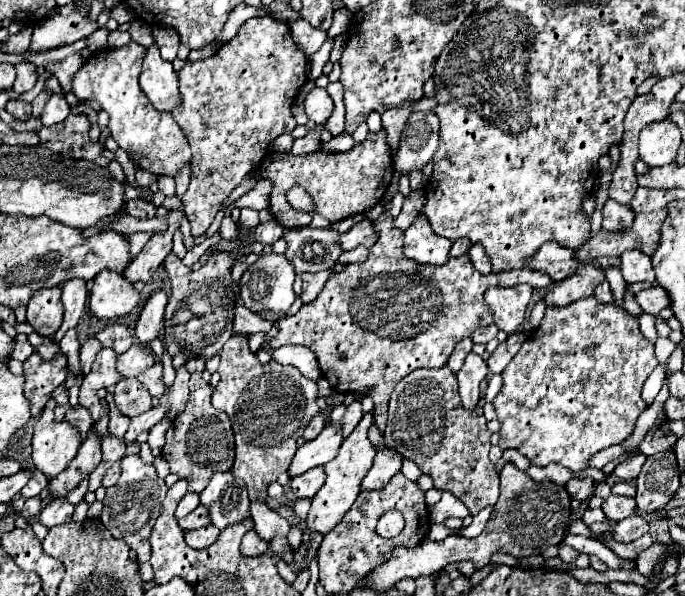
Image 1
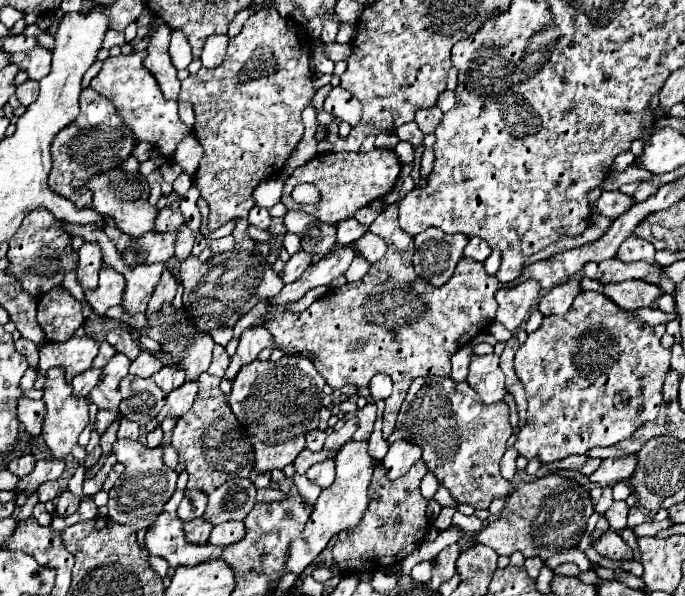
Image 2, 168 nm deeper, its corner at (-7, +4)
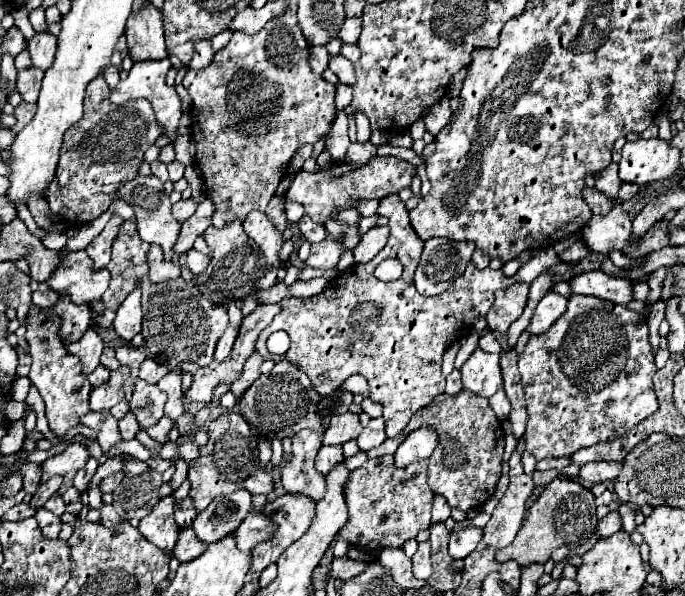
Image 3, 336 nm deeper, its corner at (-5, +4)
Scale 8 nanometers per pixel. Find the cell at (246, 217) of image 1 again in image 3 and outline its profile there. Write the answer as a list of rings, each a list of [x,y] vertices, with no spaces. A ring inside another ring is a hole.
[[[250,212],[250,216],[244,220],[244,232],[250,236],[262,250],[266,258],[266,268],[276,268],[284,266],[280,260],[280,250],[284,244],[282,232],[266,218],[264,212]]]

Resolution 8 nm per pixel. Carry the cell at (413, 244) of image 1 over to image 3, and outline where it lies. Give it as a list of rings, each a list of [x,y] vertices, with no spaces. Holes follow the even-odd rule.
[[[430,238],[424,244],[420,266],[416,270],[416,290],[422,296],[442,294],[466,268],[476,246],[472,242],[454,242]]]

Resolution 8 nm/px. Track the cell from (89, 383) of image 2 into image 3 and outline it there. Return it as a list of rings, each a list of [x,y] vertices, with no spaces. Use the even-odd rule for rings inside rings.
[[[100,364],[92,374],[88,374],[88,380],[90,380],[92,386],[100,386],[100,384],[104,384],[108,380],[108,376],[110,376],[110,370]]]

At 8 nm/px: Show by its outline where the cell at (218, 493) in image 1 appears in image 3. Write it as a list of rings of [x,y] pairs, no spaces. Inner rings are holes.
[[[236,490],[230,496],[216,498],[204,512],[198,514],[198,518],[192,522],[192,528],[202,542],[212,544],[230,536],[250,510],[252,496],[244,490]]]

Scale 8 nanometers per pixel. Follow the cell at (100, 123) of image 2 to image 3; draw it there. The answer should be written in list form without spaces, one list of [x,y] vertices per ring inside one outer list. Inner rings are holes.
[[[102,74],[88,84],[84,118],[76,128],[66,132],[56,176],[52,184],[48,184],[48,192],[44,192],[50,210],[70,224],[86,224],[106,212],[116,200],[118,188],[138,176],[144,152],[162,136],[148,100],[142,98],[116,106],[108,100],[108,94],[110,88]]]

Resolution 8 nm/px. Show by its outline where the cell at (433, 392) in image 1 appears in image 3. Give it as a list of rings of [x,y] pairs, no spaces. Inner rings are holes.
[[[462,390],[456,396],[438,394],[430,406],[422,408],[412,416],[410,424],[396,438],[388,438],[378,448],[368,450],[366,456],[380,458],[384,454],[394,454],[396,448],[406,440],[406,436],[418,430],[420,426],[432,426],[440,434],[440,442],[434,454],[430,456],[430,466],[428,466],[428,486],[432,488],[432,492],[444,496],[450,508],[458,508],[462,512],[476,510],[488,498],[492,498],[502,468],[504,430],[498,416],[488,406],[488,400],[468,390]]]

